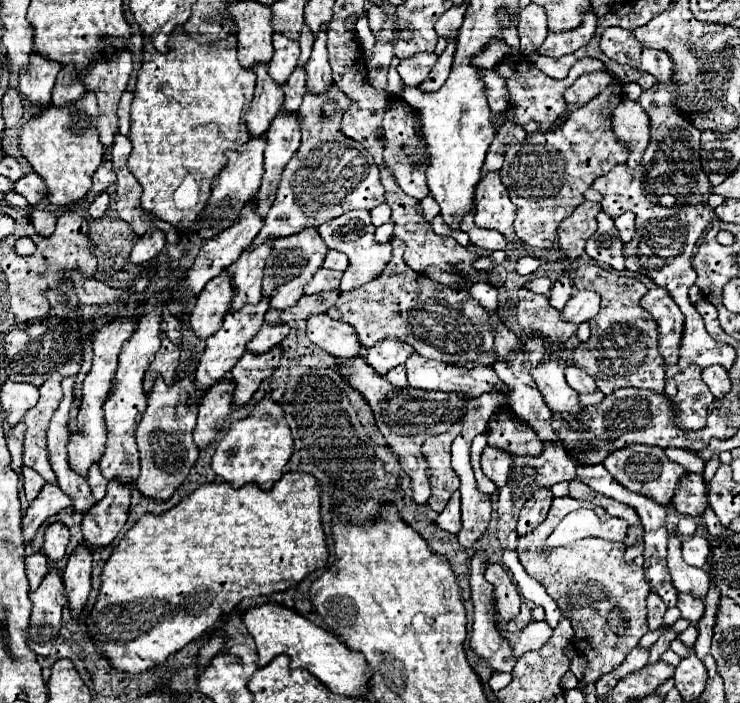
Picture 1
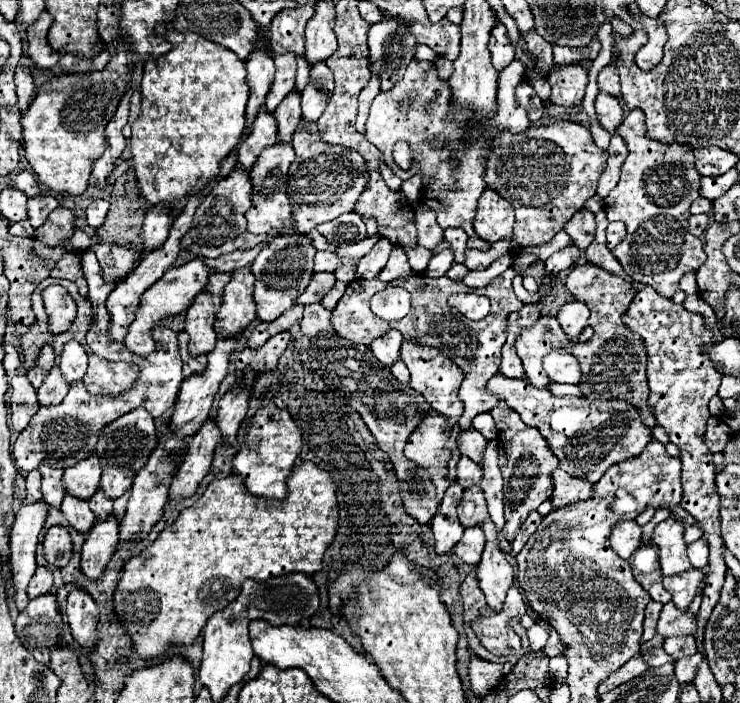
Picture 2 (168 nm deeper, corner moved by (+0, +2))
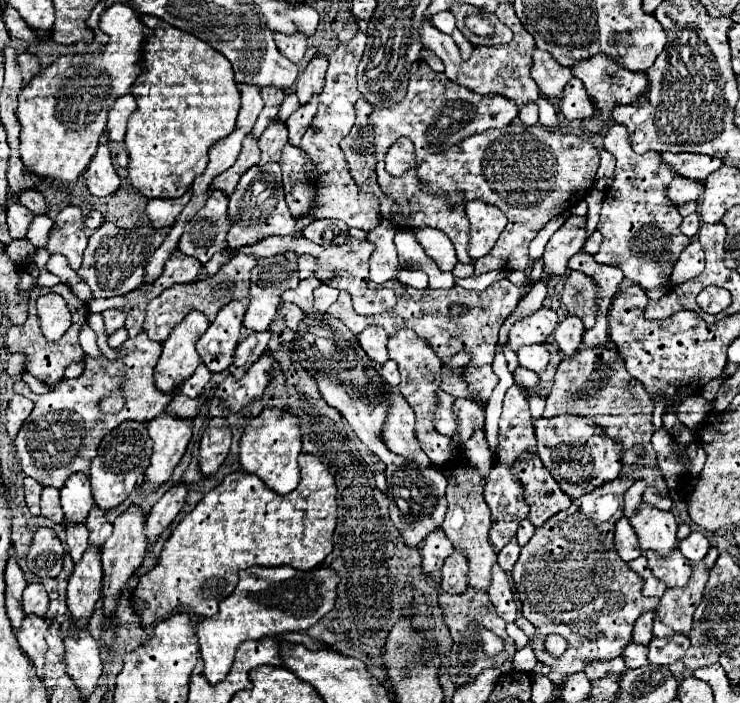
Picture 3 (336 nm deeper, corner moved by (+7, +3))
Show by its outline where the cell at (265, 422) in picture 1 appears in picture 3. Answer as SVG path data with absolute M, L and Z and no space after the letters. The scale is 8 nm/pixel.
M272 407L272 409L262 409L262 413L258 417L248 419L246 431L240 437L238 457L240 457L242 471L258 475L268 489L272 489L278 495L286 495L286 493L294 491L298 487L298 481L300 481L300 469L298 469L298 463L296 463L296 459L300 455L300 449L302 449L302 433L300 433L300 427L298 427L298 419L292 413L284 411L284 409Z

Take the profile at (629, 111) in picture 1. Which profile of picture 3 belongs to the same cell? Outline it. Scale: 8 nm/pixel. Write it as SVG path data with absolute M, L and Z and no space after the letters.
M576 77L570 81L568 89L564 89L560 109L566 119L590 119L596 115L596 107L584 89L584 83Z

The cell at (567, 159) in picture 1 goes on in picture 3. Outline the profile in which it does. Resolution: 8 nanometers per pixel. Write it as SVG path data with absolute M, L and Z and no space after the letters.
M514 121L504 129L488 129L466 137L444 155L426 157L426 161L418 165L418 175L428 183L430 191L450 195L452 203L458 203L464 191L468 201L482 199L502 209L508 217L508 225L490 253L474 261L474 275L482 275L492 269L524 271L530 263L530 241L550 219L570 211L588 195L596 183L598 161L598 149L578 135L548 131L542 125L526 127Z

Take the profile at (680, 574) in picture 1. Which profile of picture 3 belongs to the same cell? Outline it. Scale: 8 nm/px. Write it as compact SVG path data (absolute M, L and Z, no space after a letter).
M640 505L638 513L630 519L630 523L638 535L642 555L652 551L662 559L668 559L676 551L678 523L674 513L658 511L650 505Z

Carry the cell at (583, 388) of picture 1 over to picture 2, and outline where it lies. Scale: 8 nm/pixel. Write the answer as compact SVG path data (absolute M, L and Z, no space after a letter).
M551 350L551 354L543 358L543 368L547 370L547 376L553 382L579 384L581 380L579 362L567 350Z

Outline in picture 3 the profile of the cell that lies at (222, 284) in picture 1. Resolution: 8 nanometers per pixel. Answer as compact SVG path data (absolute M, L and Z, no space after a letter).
M192 309L170 333L162 345L162 357L156 365L156 385L160 391L172 391L180 381L188 379L200 363L196 351L198 337L204 335L210 321L202 311Z

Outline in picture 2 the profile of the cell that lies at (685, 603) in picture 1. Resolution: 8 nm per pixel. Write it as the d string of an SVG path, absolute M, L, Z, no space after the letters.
M691 568L685 574L677 574L677 576L665 576L663 578L663 586L665 590L673 596L675 606L679 608L687 608L693 602L693 596L697 592L697 586L703 578L703 570L699 568Z

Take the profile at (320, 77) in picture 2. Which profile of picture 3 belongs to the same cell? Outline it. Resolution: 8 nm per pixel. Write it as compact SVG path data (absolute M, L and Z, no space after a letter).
M314 95L308 103L300 105L300 107L288 117L286 125L288 125L288 133L290 133L290 143L292 143L292 145L300 145L302 135L306 133L308 125L312 123L312 119L314 119L314 115L316 115L318 103L320 103L320 97Z

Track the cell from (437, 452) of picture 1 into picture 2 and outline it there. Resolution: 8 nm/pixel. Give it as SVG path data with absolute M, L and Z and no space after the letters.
M429 414L427 418L423 418L417 428L409 434L407 438L407 444L405 444L405 456L413 462L417 462L419 466L423 466L425 470L429 470L431 478L433 478L433 484L437 488L437 496L439 500L443 498L445 490L455 482L455 466L461 458L461 452L457 448L457 434L459 434L459 426L455 424L455 428L451 430L451 434L445 432L445 424L447 424L447 418L439 416L439 414Z

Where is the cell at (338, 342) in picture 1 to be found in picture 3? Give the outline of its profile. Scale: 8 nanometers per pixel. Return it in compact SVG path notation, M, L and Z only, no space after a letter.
M284 303L280 311L282 311L282 315L284 315L286 327L290 327L292 331L296 331L298 323L304 319L304 313L302 313L302 311L300 311L296 305L292 305L292 303Z

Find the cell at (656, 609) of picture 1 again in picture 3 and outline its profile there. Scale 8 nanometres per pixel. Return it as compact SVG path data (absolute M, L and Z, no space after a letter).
M646 611L638 617L636 625L634 625L634 643L642 643L648 645L652 639L652 619L654 619L654 611Z

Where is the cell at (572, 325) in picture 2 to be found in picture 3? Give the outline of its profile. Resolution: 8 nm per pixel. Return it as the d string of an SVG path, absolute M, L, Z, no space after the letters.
M568 315L554 331L558 349L566 355L574 355L574 351L582 345L582 333L584 333L584 325L582 325L580 317Z

